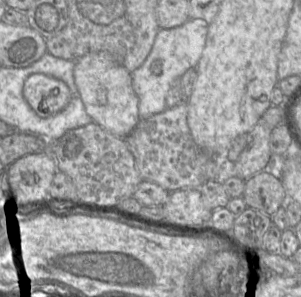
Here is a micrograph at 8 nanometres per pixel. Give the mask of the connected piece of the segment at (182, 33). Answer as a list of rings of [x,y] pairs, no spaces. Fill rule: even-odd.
[[[193,19],[177,27],[159,29],[146,60],[131,73],[133,89],[139,98],[140,119],[161,113],[167,108],[166,94],[171,83],[181,78],[189,68],[196,68],[205,47],[208,27],[209,24],[203,19]]]

